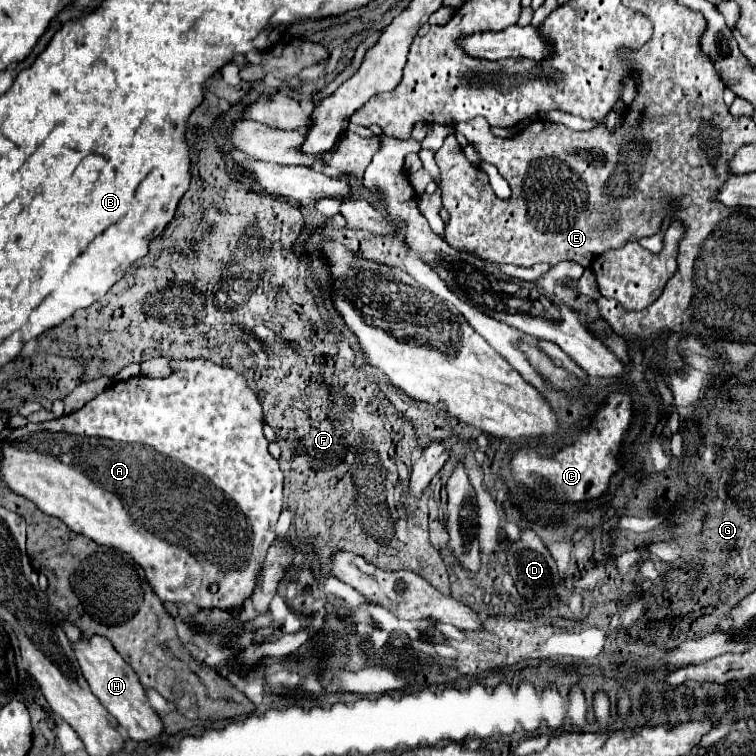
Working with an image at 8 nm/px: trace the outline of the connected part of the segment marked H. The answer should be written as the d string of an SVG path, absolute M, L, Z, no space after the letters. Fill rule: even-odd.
M95 635L95 639L89 639L89 641L81 639L81 641L73 643L73 651L75 651L75 657L79 659L81 671L91 687L91 693L117 719L117 723L123 729L127 729L129 737L133 741L145 741L145 743L157 741L159 735L163 733L163 721L149 705L145 689L139 683L135 671L131 671L131 667L127 667L127 663L115 651L115 647L111 647L111 643L107 643L107 639L99 639L99 635Z

